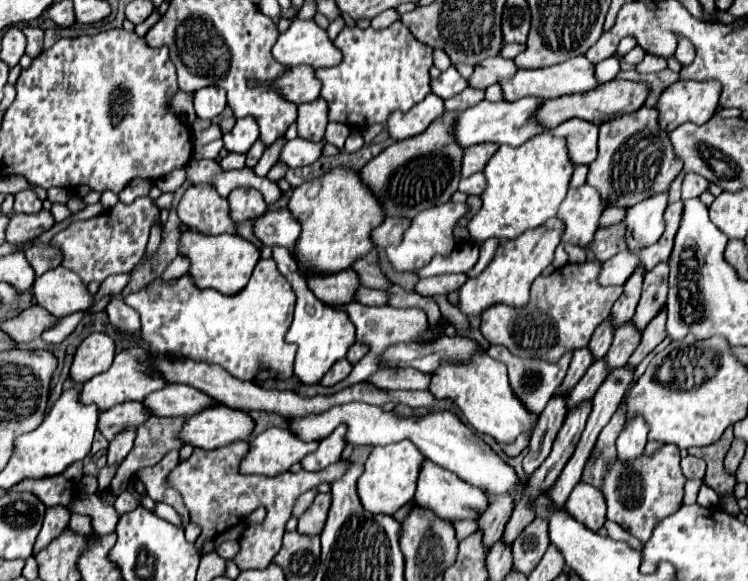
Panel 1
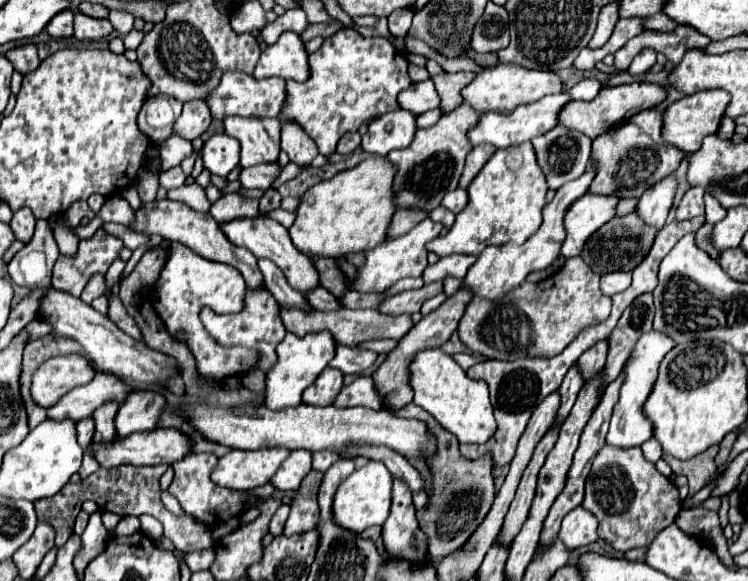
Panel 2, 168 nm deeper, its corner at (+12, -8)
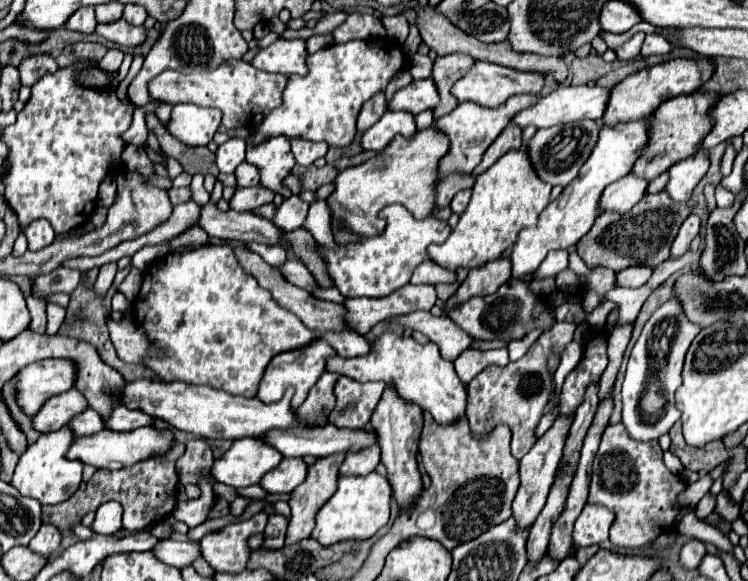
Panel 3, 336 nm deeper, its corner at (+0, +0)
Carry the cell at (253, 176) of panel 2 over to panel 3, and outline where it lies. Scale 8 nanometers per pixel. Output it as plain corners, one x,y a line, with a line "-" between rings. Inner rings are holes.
242,162
238,168
236,168
236,188
246,188
246,186
258,186
258,178
256,178
256,166
248,164
248,162

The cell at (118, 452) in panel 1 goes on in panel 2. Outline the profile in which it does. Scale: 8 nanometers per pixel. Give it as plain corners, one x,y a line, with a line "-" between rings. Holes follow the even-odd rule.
108,402
104,406
100,406
100,410
96,410
96,414
92,416
96,422
96,432
94,432
94,442
102,444
102,442
112,442
116,440
116,426
114,426
114,418
118,412
118,402

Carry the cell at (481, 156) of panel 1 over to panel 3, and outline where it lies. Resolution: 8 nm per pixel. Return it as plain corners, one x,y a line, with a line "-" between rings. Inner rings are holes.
516,124
506,126
504,132
502,132
502,134
492,142
492,146
486,150
482,162
476,166
476,170
474,170
472,174
478,176
478,174
486,172
500,156
504,156
504,154
510,152
510,150
520,150
520,146
522,146
522,128
516,126

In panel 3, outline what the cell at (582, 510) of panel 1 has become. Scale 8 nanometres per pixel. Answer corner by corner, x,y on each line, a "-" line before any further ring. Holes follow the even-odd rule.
586,504
580,518
574,524
574,532
572,532
574,544
578,548
586,548
608,540
610,524
612,524
612,512
606,506

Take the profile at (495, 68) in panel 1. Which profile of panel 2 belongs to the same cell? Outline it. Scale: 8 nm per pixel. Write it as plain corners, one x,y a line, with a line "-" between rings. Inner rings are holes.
456,72
456,74
440,74
440,76
434,76
434,86
440,94
440,108
444,112
450,112
454,108
458,108
464,98
462,98
462,88
468,86
472,80
476,78
474,72

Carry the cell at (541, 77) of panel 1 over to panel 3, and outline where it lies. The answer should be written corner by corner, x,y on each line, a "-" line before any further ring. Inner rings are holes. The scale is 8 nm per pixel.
476,60
472,64
472,68
464,74
464,78
460,78
452,86
452,94
456,96
458,102
476,102
476,104
486,106
486,108
496,108
514,94
524,94
524,92
540,94
542,86
544,86
544,78
540,78
540,74
528,74
528,72
516,72
516,70
512,72
506,66

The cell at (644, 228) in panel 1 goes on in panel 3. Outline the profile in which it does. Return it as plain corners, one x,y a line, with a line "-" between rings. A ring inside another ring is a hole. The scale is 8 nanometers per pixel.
700,148
694,156
678,162
676,166
672,166
670,170
670,180
668,180
668,194
672,194
672,200
686,200
692,194
692,188
704,178
704,174
708,172
710,166
710,158
708,158
708,150

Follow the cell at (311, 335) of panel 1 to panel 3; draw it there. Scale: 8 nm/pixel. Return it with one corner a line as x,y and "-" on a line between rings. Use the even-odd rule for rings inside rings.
312,342
312,346
306,346
306,350
294,350
292,354
278,354
268,364
268,370
264,372
264,378
260,380
256,398
260,398
262,402
280,402
282,396
284,396
284,390
288,386
292,386
294,388
294,398
292,398
290,406
292,406
292,410
296,410
306,400
310,388
316,384
316,380
324,372
326,360
332,358
332,356
336,356
336,352
324,342

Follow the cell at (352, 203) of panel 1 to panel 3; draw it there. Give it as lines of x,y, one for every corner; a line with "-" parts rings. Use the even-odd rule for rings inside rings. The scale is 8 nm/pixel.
436,126
418,130
412,138
396,136
374,158
338,174
336,190
328,198
334,218
338,218
340,224
346,224
358,236
372,236
384,230
384,220
378,218
378,212
388,204
402,204
414,218
428,216
436,200
434,186
438,182
438,164
448,150
450,140

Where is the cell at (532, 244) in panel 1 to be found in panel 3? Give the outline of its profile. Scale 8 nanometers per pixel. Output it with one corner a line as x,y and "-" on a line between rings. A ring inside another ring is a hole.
648,118
636,120
636,122
620,122
614,126
606,126
600,122
598,126
600,126
598,142
590,158
580,168
578,178
572,180
562,190
562,194
540,212
540,220
536,226
524,228
520,232
518,242
512,248
512,258
510,258
514,278
534,272
550,250
566,250
574,246
592,228
592,224
600,216
600,196
604,188
616,182
618,178
630,174
634,168
634,162
640,158
642,150
648,146
648,140
650,140
648,138
648,126
650,126

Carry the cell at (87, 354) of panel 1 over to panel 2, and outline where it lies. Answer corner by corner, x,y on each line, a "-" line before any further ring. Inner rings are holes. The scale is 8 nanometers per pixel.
82,354
56,356
46,360
32,378
32,398
36,404
50,408
70,390
84,386
96,376
90,360

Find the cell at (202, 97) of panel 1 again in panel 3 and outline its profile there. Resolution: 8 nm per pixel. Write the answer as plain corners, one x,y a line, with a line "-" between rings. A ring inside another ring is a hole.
176,104
172,108
172,116
166,124
166,130
190,148
206,146
220,126
220,116
222,114
216,108

